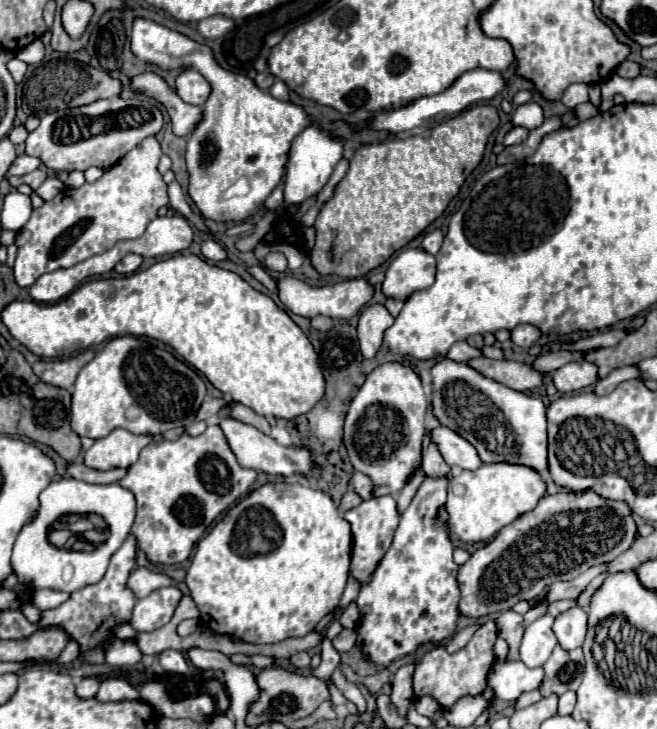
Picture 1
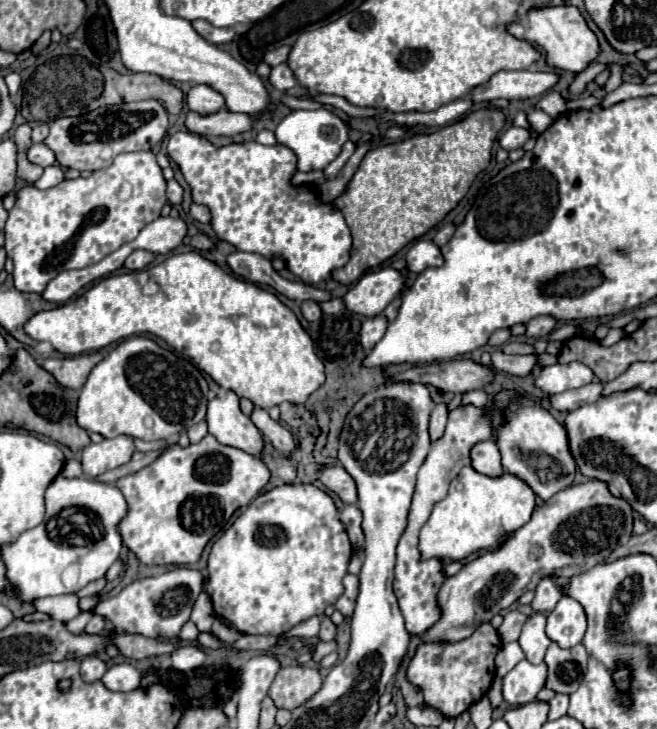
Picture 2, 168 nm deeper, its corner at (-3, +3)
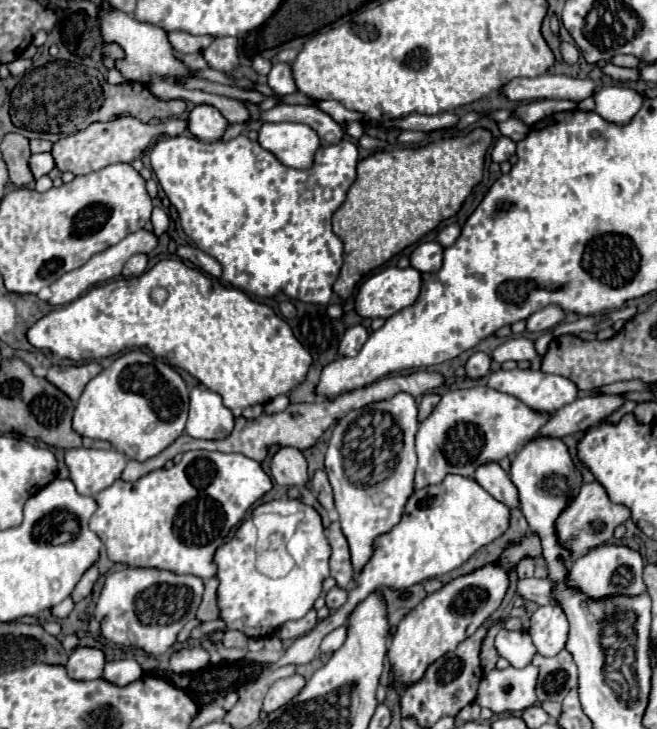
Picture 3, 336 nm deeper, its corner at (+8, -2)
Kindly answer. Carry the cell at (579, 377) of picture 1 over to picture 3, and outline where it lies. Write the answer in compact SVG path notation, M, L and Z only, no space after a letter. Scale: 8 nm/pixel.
M499 369L499 371L493 371L487 379L487 387L495 389L495 391L501 391L501 393L507 393L507 395L513 395L517 399L521 399L531 411L537 411L537 413L553 413L557 409L561 409L563 405L569 405L577 399L577 385L573 381L569 381L567 377L561 377L561 375L547 375L543 371L533 371L533 369L511 369L511 371L505 371L505 369Z

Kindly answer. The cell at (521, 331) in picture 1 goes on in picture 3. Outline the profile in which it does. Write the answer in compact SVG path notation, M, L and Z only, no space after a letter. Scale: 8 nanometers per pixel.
M549 305L549 307L543 307L541 311L533 313L527 319L527 329L529 331L547 331L547 329L559 325L563 319L565 319L565 311L561 311L561 307L557 307L557 305Z

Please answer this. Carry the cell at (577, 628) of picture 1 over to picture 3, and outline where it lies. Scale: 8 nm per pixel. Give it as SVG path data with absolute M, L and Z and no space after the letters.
M543 605L531 615L529 635L539 655L545 657L557 655L565 647L567 633L569 633L569 623L561 607Z

